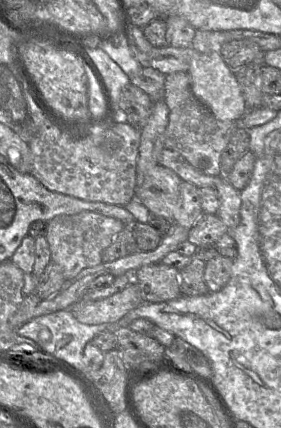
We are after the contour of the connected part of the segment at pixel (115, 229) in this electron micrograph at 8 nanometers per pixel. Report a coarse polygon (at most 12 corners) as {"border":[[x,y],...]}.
{"border":[[89,211],[54,217],[44,234],[64,280],[102,263],[125,225]]}

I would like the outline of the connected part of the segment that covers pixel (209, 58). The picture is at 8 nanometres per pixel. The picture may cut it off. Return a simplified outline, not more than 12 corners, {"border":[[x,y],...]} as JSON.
{"border":[[219,52],[195,55],[187,71],[195,97],[221,121],[246,105]]}

